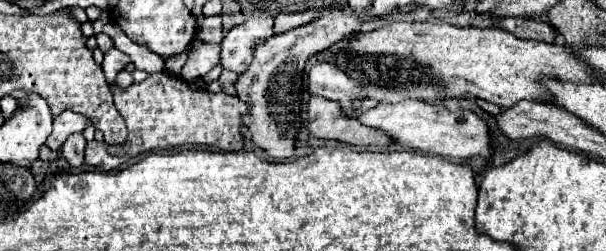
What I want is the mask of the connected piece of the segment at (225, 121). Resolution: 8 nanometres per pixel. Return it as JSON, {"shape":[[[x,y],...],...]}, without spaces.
{"shape":[[[153,73],[141,83],[133,83],[123,89],[111,85],[115,107],[127,123],[129,137],[123,145],[107,145],[91,141],[85,149],[85,163],[101,171],[113,171],[119,167],[119,155],[141,155],[157,149],[173,149],[181,145],[207,145],[223,151],[243,149],[243,115],[247,107],[241,99],[227,93],[195,91],[185,81],[169,77],[167,73]]]}

